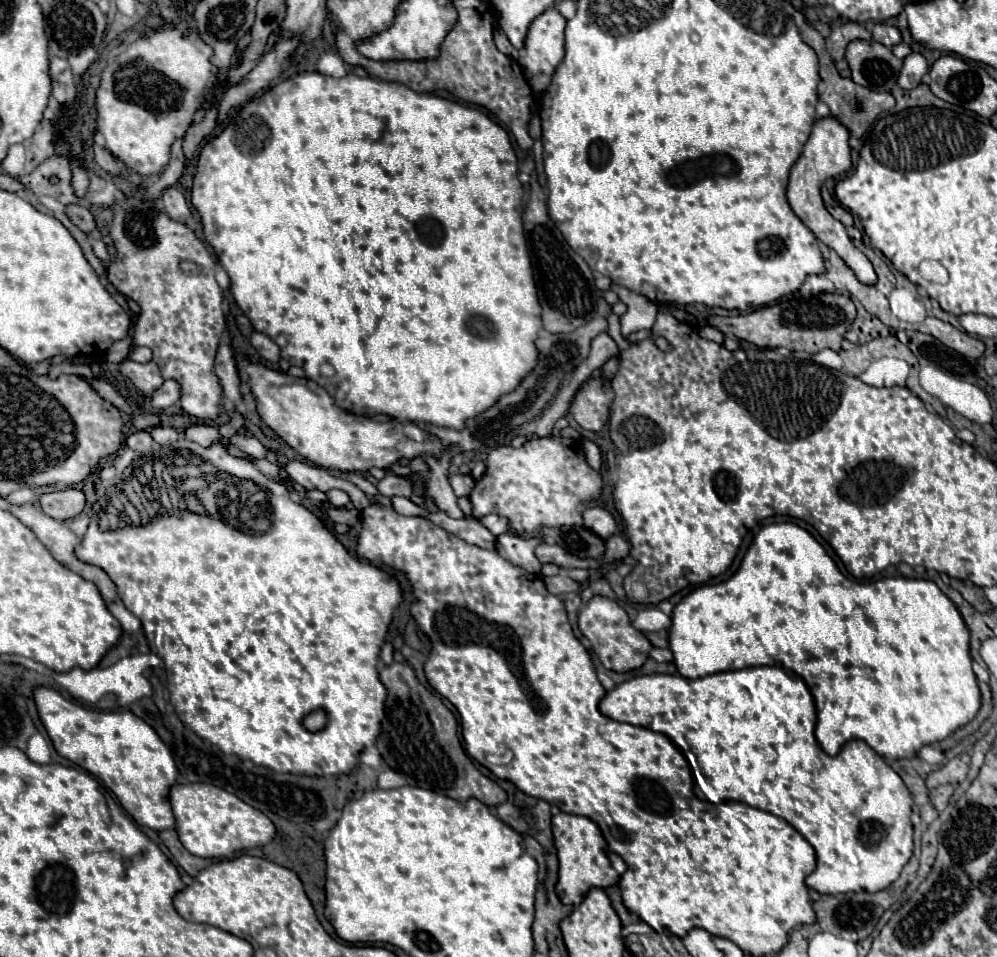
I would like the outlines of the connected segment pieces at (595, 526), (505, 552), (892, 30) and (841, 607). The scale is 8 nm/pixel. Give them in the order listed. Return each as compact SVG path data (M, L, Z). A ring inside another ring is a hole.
M605 506L585 508L585 512L583 512L583 524L585 524L585 528L593 530L595 534L599 534L603 540L613 536L615 530L617 530L615 518L613 518L613 514Z
M505 532L497 538L497 552L501 556L507 556L513 564L519 564L521 568L527 568L527 572L541 572L541 562L535 556L535 548L543 542L539 536L519 536L513 532Z
M875 24L873 26L873 40L885 44L885 46L893 46L901 42L901 32L899 28L891 26L891 24Z
M793 522L763 526L755 534L751 546L747 548L737 572L729 580L719 582L719 584L699 586L673 608L671 628L669 628L669 648L673 652L679 674L689 680L703 678L703 676L717 674L717 672L727 672L727 670L741 670L749 666L781 666L789 672L795 672L799 678L805 680L809 692L813 694L815 708L817 708L815 736L821 748L829 756L835 756L847 740L859 738L859 740L865 740L883 758L893 758L893 760L911 758L919 752L921 746L943 740L959 726L965 726L969 720L973 720L973 716L977 714L981 706L981 692L979 692L975 674L971 670L969 630L959 610L955 608L955 604L931 580L913 580L913 578L895 576L895 578L881 578L875 582L851 582L839 572L835 562L827 556L825 548L807 530L799 528ZM847 716L849 716L849 738L847 738L847 730L843 728Z

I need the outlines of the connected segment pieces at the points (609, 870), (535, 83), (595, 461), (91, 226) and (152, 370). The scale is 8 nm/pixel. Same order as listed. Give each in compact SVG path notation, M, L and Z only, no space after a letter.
M565 812L553 816L553 838L559 858L559 876L555 892L563 904L579 906L583 894L589 888L609 888L617 884L621 875L627 870L623 859L608 848L597 824L585 816L573 816Z
M549 8L539 14L527 32L519 64L533 92L543 92L551 82L557 64L563 60L565 18Z
M585 438L583 440L583 452L585 452L585 458L591 464L591 468L593 470L601 470L601 450L599 450L599 446Z
M69 204L69 206L65 206L65 214L67 214L67 218L69 218L77 228L81 228L83 232L95 230L95 220L93 220L91 212L89 212L85 206Z
M127 358L119 364L119 370L129 382L133 382L147 396L151 396L151 392L155 392L163 384L163 376L161 376L159 368L155 366L155 362L139 364L139 362L133 362Z

